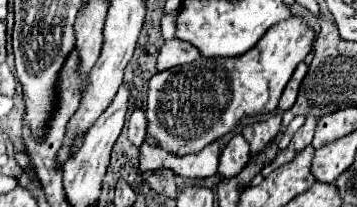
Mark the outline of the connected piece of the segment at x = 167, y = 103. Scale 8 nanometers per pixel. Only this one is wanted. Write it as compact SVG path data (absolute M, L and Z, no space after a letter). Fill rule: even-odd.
M289 17L273 25L263 39L239 57L199 57L193 63L185 63L181 67L173 67L161 73L155 73L149 79L147 89L147 137L157 141L157 147L175 153L175 155L189 155L199 153L205 145L221 139L223 135L231 133L245 117L253 117L259 113L271 113L279 97L291 79L295 67L307 57L313 49L313 31L301 17Z

